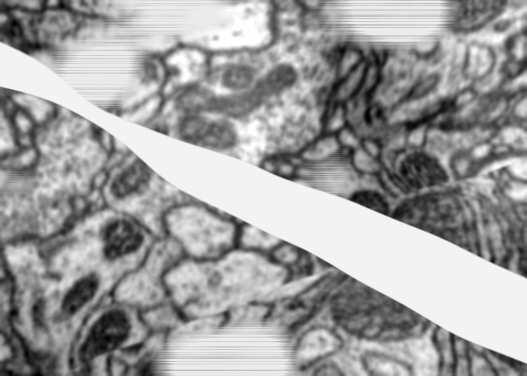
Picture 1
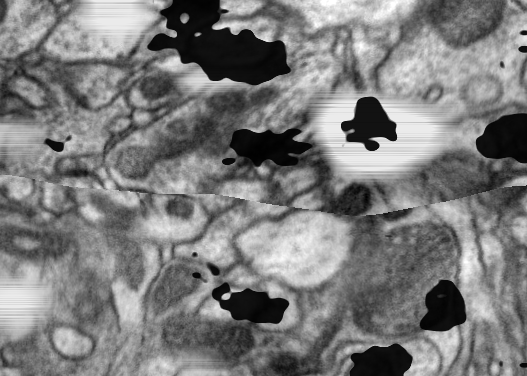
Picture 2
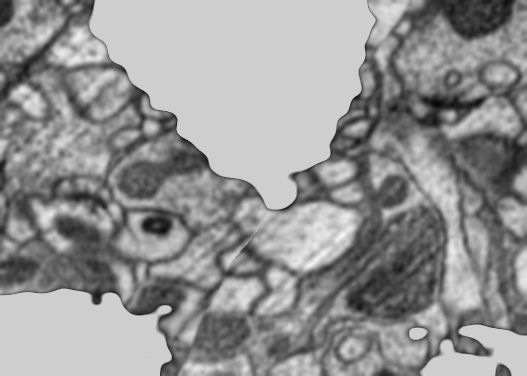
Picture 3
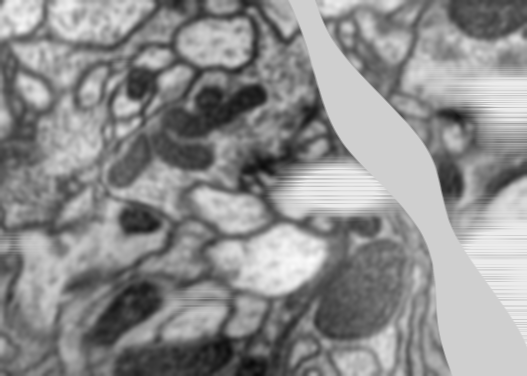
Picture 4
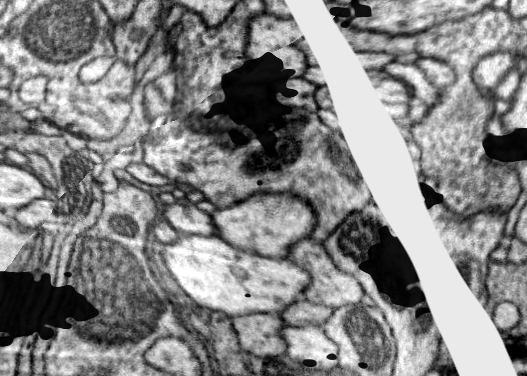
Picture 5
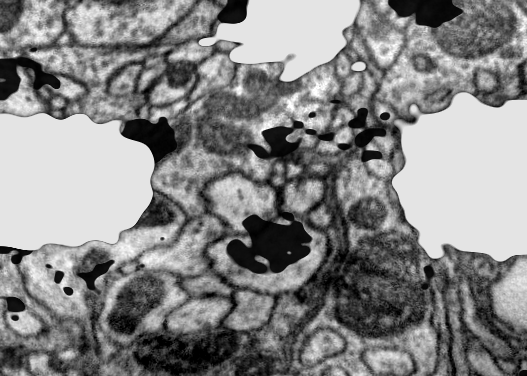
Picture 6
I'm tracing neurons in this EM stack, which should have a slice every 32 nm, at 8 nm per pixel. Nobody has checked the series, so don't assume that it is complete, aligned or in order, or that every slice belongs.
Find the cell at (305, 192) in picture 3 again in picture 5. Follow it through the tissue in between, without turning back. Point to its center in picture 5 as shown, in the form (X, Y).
(258, 228)

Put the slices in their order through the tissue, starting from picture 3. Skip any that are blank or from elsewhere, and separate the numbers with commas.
3, 2, 4, 6, 1, 5

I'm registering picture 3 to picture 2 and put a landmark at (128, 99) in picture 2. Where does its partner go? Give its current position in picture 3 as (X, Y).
(137, 108)

